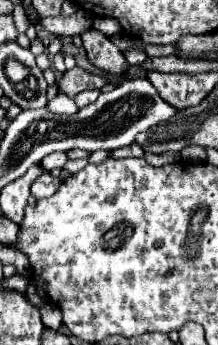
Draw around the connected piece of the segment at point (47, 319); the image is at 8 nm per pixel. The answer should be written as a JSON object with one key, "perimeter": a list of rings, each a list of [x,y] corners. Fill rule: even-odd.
{"perimeter":[[[44,303],[40,307],[40,315],[42,315],[42,323],[50,329],[60,329],[62,325],[62,313],[54,303]]]}

